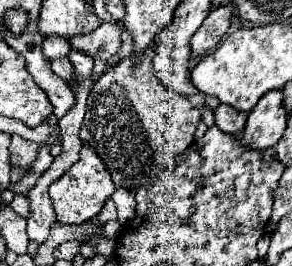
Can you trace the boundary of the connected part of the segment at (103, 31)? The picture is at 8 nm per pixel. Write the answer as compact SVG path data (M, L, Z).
M102 23L98 29L94 29L92 33L86 33L86 35L80 35L80 39L70 39L72 47L78 47L80 51L90 51L90 55L100 57L100 59L110 59L110 55L114 55L120 45L122 45L122 35L124 27L122 23Z

